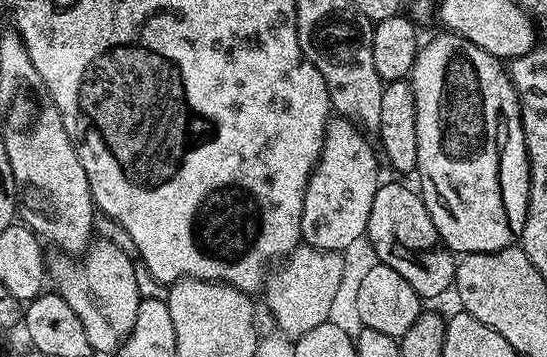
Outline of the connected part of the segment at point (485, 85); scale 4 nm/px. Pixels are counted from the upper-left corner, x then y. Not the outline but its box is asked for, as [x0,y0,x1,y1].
[408,30,530,254]

